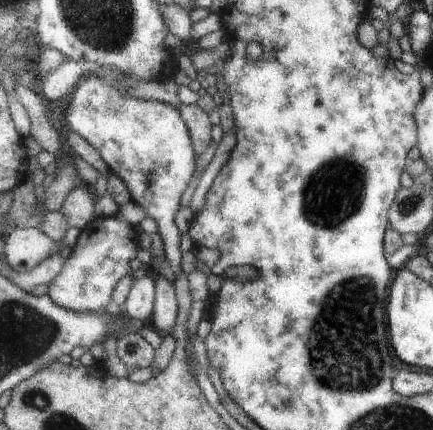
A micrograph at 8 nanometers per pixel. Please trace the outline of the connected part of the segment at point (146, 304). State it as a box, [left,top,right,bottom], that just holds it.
[122,275,156,323]

